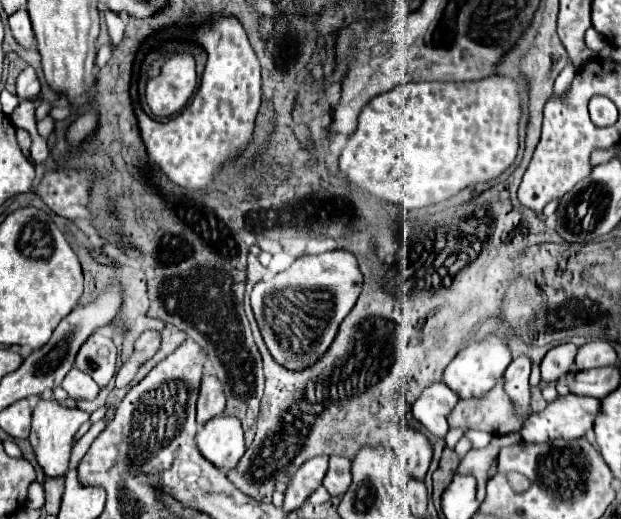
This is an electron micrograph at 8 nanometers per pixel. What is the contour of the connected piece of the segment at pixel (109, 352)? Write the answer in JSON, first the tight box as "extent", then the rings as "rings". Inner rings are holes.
{"extent":[76,332,118,388],"rings":[[[96,332],[84,346],[80,346],[80,352],[76,354],[76,368],[90,374],[100,388],[104,388],[116,374],[116,358],[118,350],[110,336]]]}

